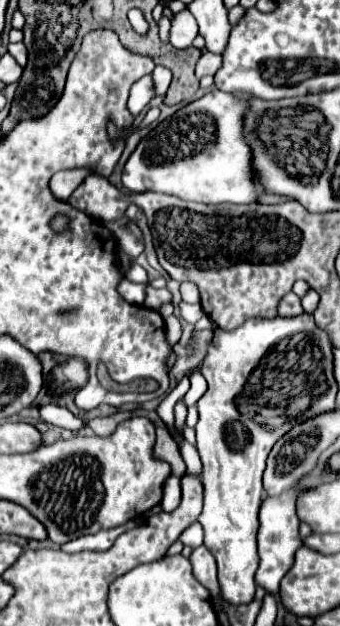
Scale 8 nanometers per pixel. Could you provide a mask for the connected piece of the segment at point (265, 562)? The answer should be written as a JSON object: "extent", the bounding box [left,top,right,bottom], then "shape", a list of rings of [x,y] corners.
{"extent":[255,491,303,593],"shape":[[[285,491],[279,497],[267,497],[261,503],[259,509],[259,569],[255,575],[257,585],[265,587],[271,593],[279,591],[279,581],[283,579],[283,575],[289,571],[289,567],[293,565],[295,559],[295,551],[303,545],[301,537],[299,537],[299,519],[295,513],[295,491]]]}

